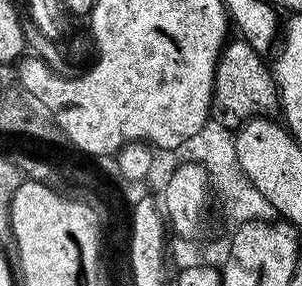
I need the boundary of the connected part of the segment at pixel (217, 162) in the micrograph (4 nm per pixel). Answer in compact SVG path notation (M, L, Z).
M210 121L203 125L203 129L199 129L199 133L195 133L195 137L191 137L191 141L183 141L183 145L177 148L176 151L154 150L151 169L147 178L148 185L157 187L157 189L164 189L167 181L171 181L171 173L175 173L175 169L182 161L198 163L203 165L203 169L210 175L216 188L218 185L225 192L225 199L229 202L231 218L237 219L236 221L272 220L275 215L273 208L263 197L263 193L254 189L253 184L241 172L239 157L235 153L234 138L234 132L230 128L224 127L223 124L216 121Z

